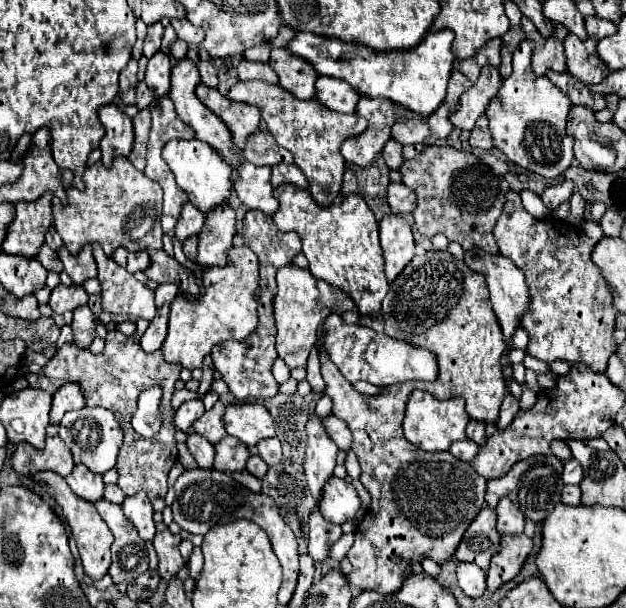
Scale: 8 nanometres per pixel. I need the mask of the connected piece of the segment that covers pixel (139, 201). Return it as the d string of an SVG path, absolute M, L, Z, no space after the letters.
M117 157L109 169L101 163L89 165L85 169L83 191L73 187L73 173L63 171L63 187L67 193L67 205L53 197L53 225L73 255L79 253L85 243L99 243L109 257L117 247L127 247L131 251L163 247L163 229L159 223L163 191L159 183L137 171L127 157Z

